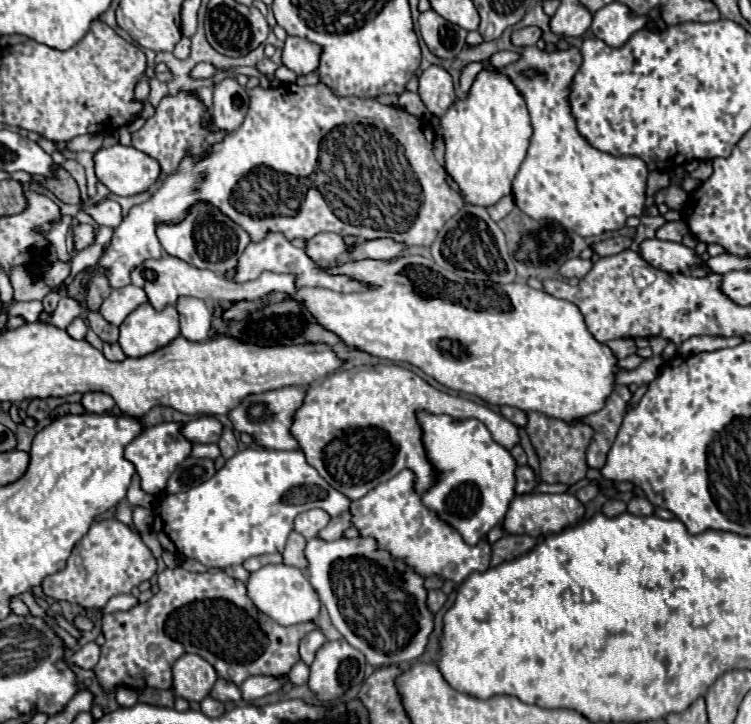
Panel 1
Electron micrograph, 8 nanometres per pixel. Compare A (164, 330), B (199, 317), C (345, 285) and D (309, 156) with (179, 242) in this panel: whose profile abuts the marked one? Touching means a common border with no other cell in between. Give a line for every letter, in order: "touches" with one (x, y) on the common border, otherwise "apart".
A: apart
B: apart
C: touches (239, 257)
D: touches (187, 215)

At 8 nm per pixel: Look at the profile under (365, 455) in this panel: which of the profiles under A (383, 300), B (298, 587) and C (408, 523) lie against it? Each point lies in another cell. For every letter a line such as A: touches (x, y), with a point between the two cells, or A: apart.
A: touches (471, 397)
B: apart
C: touches (390, 479)

